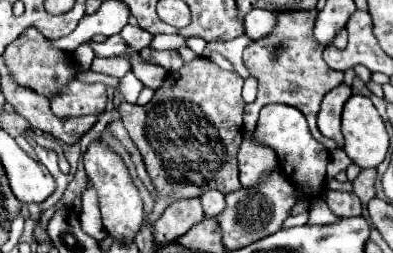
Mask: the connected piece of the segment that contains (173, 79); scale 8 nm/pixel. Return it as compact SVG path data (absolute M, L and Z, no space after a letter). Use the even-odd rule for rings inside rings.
M195 58L193 62L187 62L181 70L169 72L165 84L161 84L161 88L155 90L155 96L149 104L145 106L121 104L119 108L121 120L133 142L139 146L143 160L147 164L147 172L153 178L153 184L159 192L155 208L149 216L151 222L155 222L161 216L169 200L195 198L211 188L223 194L231 194L241 188L237 170L237 150L243 140L243 108L245 108L241 88L243 78L237 72L223 70L207 58Z

